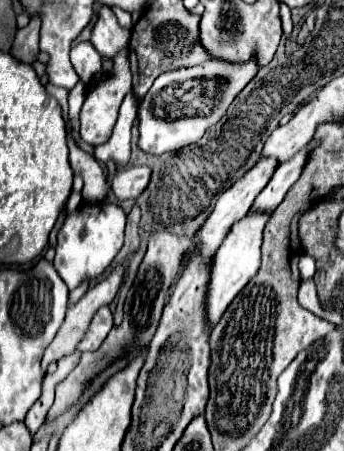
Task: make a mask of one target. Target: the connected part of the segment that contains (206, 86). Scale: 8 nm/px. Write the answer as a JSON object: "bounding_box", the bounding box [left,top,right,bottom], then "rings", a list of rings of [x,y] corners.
{"bounding_box":[139,57,257,155],"rings":[[[251,57],[243,63],[211,59],[197,67],[163,73],[139,105],[139,147],[145,153],[161,155],[197,143],[207,133],[207,129],[219,123],[227,107],[257,75],[257,71],[257,59]]]}

